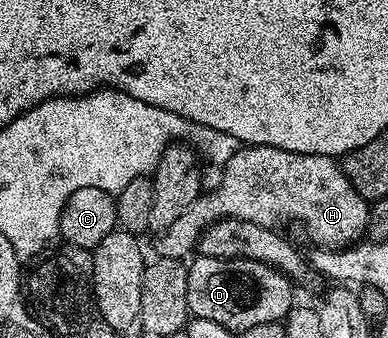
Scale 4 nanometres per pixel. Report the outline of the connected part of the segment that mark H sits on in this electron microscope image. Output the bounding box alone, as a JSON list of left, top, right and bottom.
[157,144,370,261]

